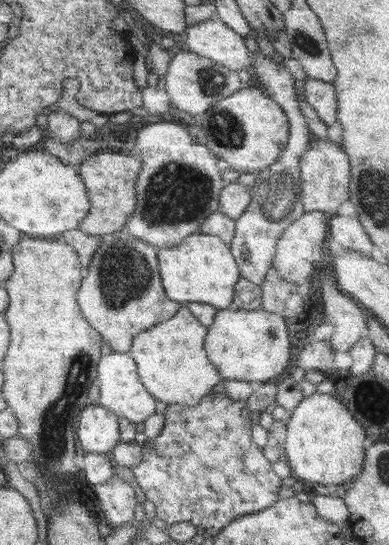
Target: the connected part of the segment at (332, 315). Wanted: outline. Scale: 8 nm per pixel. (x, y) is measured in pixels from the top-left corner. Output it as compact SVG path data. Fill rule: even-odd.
M318 266L315 278L320 278L320 286L322 286L322 300L324 300L325 320L334 326L334 332L327 341L332 347L332 351L336 353L349 352L352 346L360 340L360 337L368 337L369 328L365 319L366 311L352 297L344 294L336 284L328 280L327 275Z

